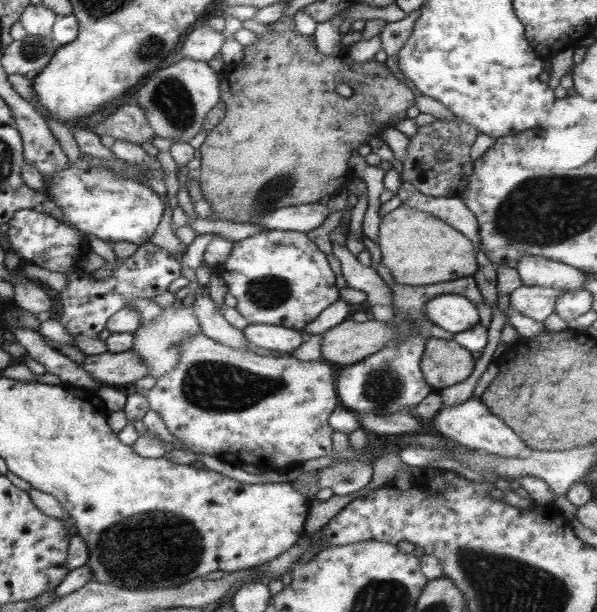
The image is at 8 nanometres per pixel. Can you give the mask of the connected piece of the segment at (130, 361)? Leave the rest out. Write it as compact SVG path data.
M133 351L87 355L79 365L93 380L104 385L134 383L148 375L146 364Z

